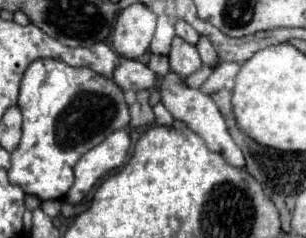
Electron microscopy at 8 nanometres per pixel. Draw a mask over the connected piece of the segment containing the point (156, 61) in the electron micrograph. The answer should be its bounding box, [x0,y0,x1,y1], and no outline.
[147,54,169,80]

